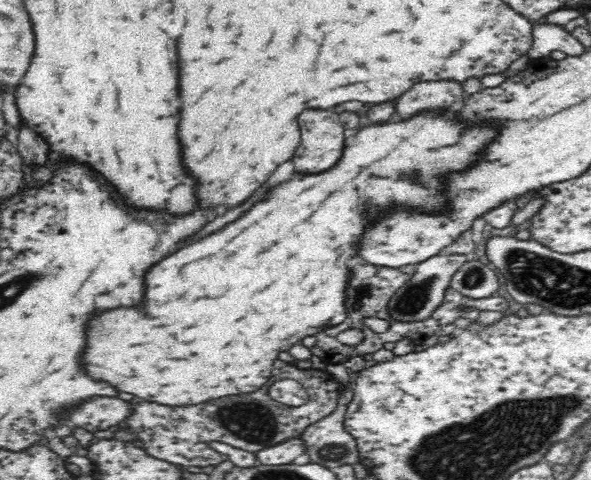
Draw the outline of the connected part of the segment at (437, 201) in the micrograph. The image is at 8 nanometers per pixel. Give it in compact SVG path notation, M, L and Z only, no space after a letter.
M420 112L418 116L412 116L410 120L402 122L386 122L386 124L374 124L368 128L362 128L358 134L348 136L344 144L344 154L338 164L318 176L302 176L298 172L292 174L290 180L280 182L268 192L268 200L258 204L256 208L250 208L242 218L236 222L230 222L226 228L220 232L206 236L176 254L164 258L158 262L150 272L146 274L146 302L144 306L138 308L116 308L110 312L98 314L90 322L88 330L88 348L84 354L84 368L94 380L104 380L116 386L120 392L130 392L142 400L166 404L166 406L186 406L186 404L200 404L206 400L222 398L222 396L234 396L234 394L246 394L262 388L270 376L270 368L274 360L278 358L280 352L288 352L290 346L300 342L306 336L314 336L316 332L322 332L325 328L330 328L344 322L347 317L347 310L344 308L346 300L346 286L350 282L350 266L346 264L352 260L358 252L358 244L362 240L366 224L376 222L376 218L382 218L384 212L390 210L390 206L410 206L418 212L430 212L430 214L440 214L446 210L446 198L442 198L444 190L444 180L452 172L462 172L470 168L472 164L478 164L482 158L482 150L498 136L496 122L490 124L474 124L468 126L466 122L458 122L454 116L448 116L448 112Z

